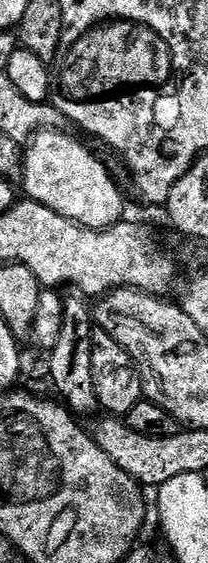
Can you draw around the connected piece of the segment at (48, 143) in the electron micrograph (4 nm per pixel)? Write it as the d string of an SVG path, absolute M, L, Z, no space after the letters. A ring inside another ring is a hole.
M61 129L39 131L24 148L25 163L20 182L32 202L55 209L59 217L67 217L80 227L105 231L122 222L125 199L109 171L80 143Z

